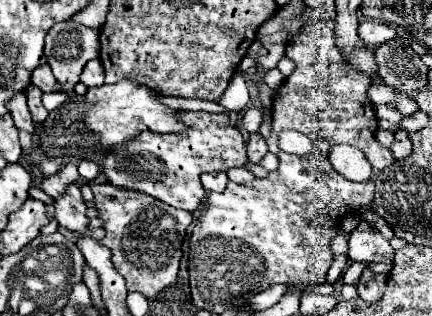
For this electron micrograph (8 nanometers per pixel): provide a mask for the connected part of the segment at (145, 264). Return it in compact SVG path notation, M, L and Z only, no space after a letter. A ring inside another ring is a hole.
M113 184L91 186L95 194L95 208L101 210L105 220L107 236L101 240L113 252L113 264L117 272L125 278L129 292L143 292L147 298L161 292L165 286L173 284L179 272L181 246L185 240L185 230L191 224L191 214L167 206L165 202L145 196L141 192L113 188Z

